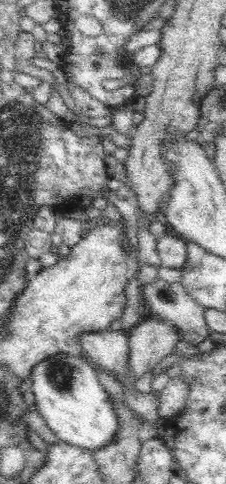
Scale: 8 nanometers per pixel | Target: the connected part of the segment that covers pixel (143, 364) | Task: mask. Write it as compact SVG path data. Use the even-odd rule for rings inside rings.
M149 317L129 330L127 338L129 345L129 373L131 373L133 379L138 380L144 373L154 369L156 364L162 361L166 355L171 354L174 351L175 345L183 339L183 335L178 328L170 326L170 323Z

